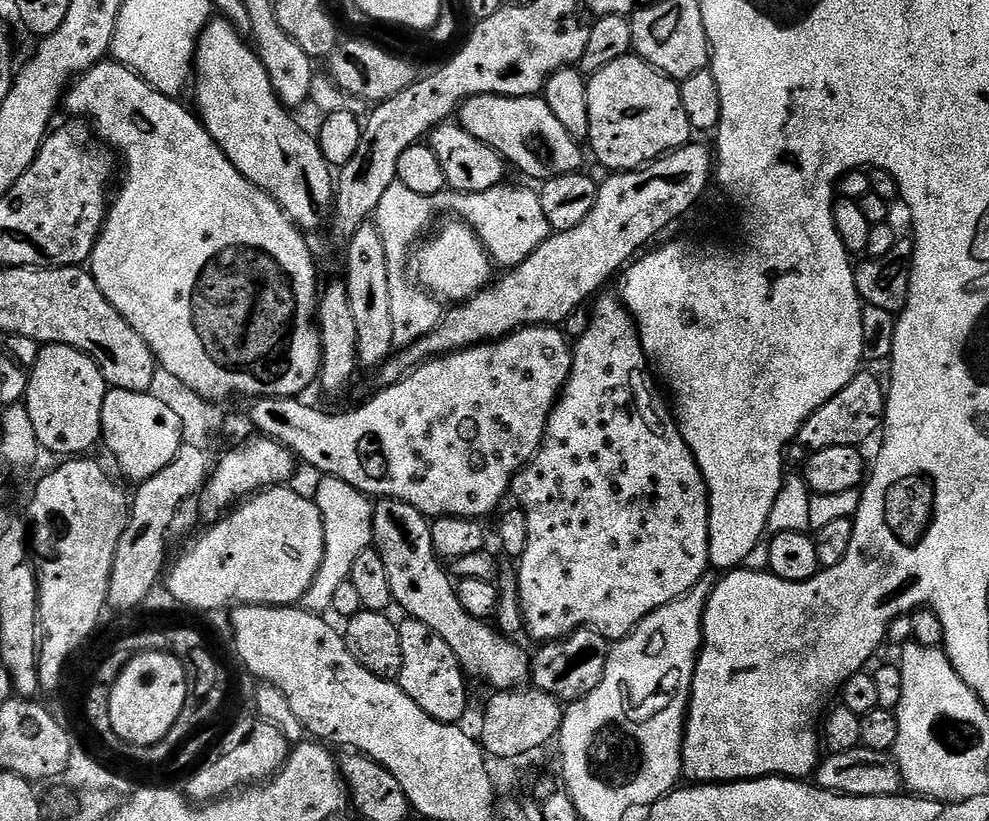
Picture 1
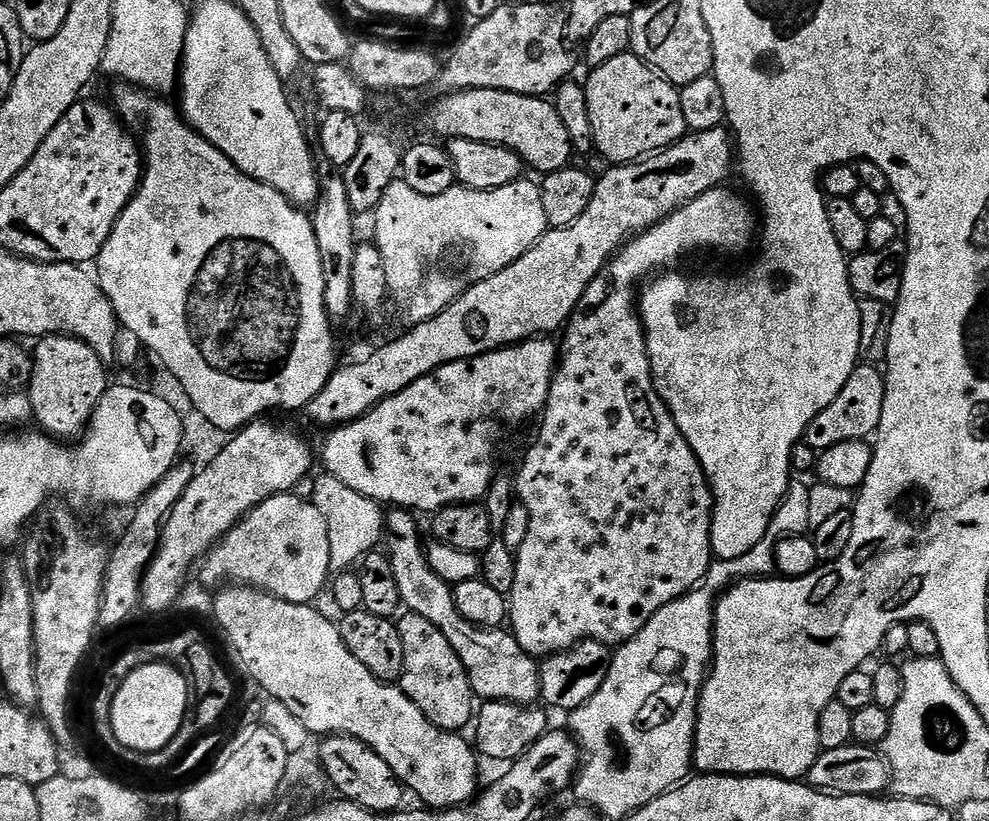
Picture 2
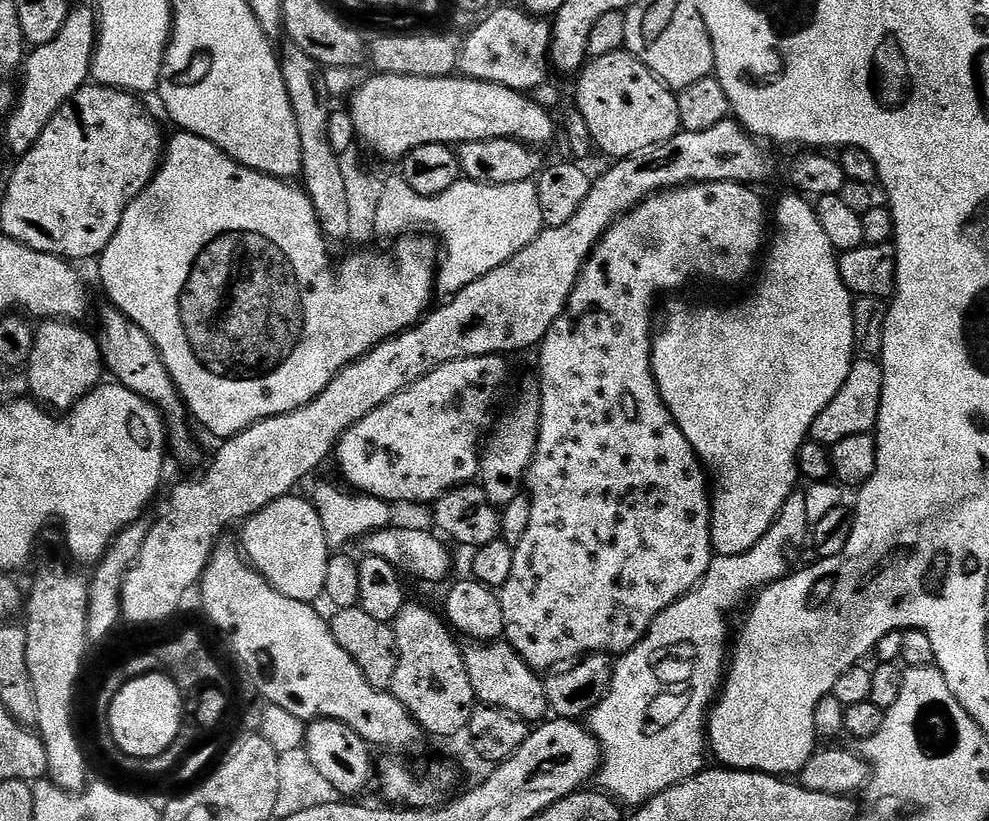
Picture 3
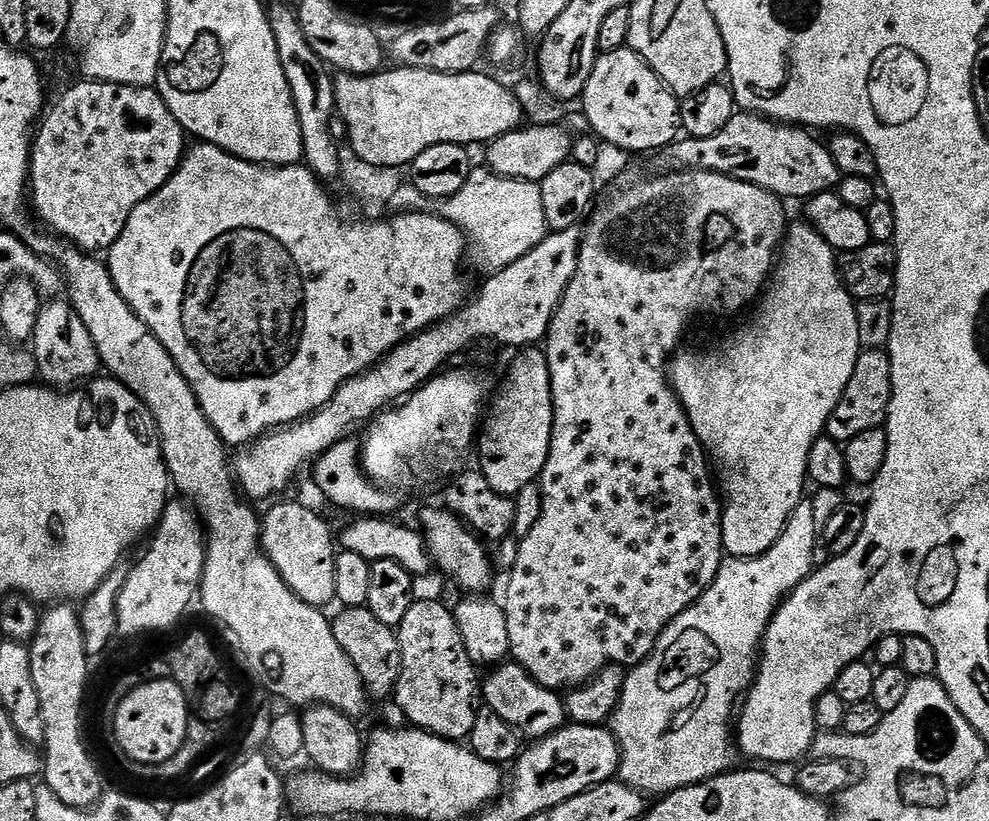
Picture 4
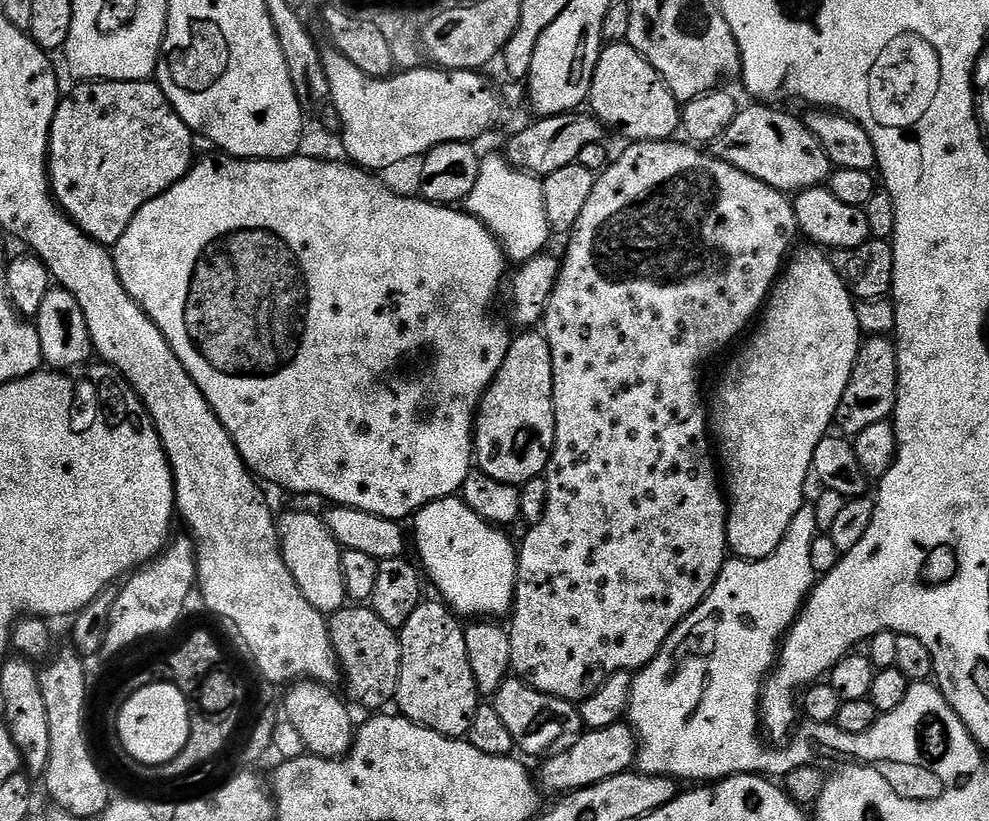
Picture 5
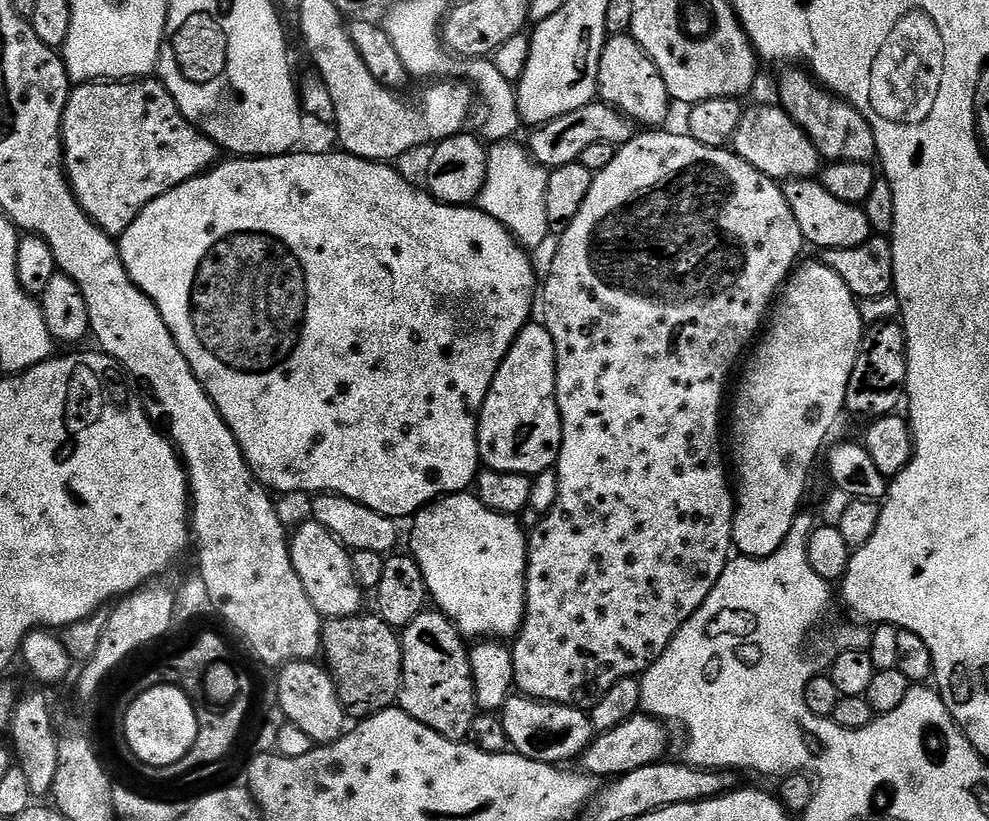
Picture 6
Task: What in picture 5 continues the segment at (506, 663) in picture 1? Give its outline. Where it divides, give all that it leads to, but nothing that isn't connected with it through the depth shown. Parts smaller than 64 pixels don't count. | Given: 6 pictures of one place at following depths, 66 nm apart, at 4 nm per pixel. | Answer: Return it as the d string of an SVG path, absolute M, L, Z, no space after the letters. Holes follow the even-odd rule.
M519 678L504 680L490 703L498 710L498 718L502 718L506 730L510 730L513 745L528 756L547 757L553 750L571 744L582 731L580 710L573 701L534 690Z

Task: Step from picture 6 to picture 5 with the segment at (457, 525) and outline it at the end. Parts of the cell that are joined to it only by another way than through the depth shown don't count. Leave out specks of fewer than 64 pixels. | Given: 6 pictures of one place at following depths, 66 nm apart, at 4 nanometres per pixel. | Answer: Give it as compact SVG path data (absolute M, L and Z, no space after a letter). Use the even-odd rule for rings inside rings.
M459 495L435 500L420 509L411 521L416 535L416 552L423 571L432 579L432 584L441 592L443 603L447 604L461 618L504 618L511 613L516 597L517 545L507 536L507 531L497 525L488 524Z

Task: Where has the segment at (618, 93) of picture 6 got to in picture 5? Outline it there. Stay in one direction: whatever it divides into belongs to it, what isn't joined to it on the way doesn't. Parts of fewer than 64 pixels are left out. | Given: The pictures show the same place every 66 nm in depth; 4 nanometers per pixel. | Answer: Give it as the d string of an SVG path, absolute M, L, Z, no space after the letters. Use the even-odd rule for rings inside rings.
M627 42L601 47L587 103L592 104L591 115L595 116L605 129L612 131L613 128L614 131L621 132L628 142L672 140L675 132L679 133L682 128L682 108L676 96L668 89L661 76L652 69L650 62L635 52L632 45Z

